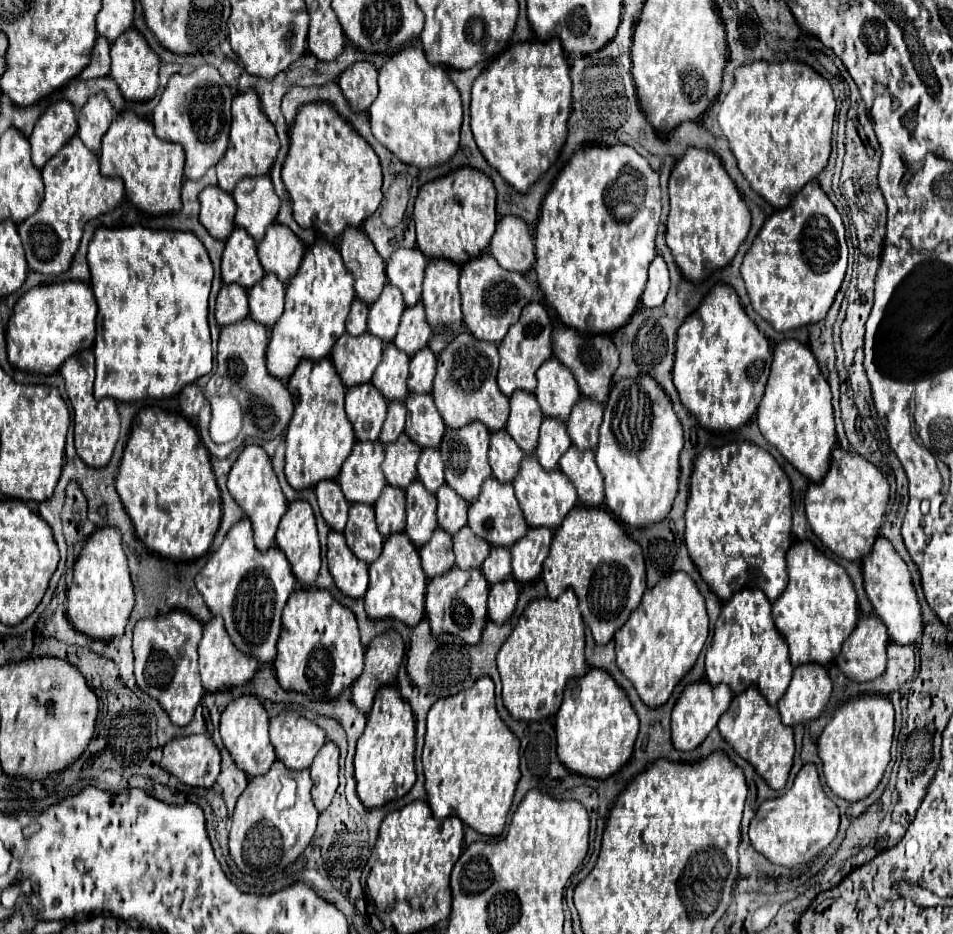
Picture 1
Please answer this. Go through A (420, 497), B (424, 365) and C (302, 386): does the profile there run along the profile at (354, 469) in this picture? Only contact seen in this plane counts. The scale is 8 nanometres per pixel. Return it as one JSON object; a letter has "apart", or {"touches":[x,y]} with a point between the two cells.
{"A":"apart","B":"apart","C":{"touches":[346,458]}}

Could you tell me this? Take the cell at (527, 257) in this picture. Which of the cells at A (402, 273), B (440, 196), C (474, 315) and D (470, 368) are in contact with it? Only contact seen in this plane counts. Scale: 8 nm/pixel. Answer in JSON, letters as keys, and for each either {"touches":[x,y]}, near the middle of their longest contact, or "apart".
{"A":"apart","B":{"touches":[493,234]},"C":{"touches":[502,265]},"D":"apart"}

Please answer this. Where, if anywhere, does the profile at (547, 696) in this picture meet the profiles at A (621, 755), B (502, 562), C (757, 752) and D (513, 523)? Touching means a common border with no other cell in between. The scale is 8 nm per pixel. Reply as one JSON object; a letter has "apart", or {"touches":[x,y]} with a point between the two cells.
{"A":{"touches":[565,690]},"B":"apart","C":"apart","D":"apart"}

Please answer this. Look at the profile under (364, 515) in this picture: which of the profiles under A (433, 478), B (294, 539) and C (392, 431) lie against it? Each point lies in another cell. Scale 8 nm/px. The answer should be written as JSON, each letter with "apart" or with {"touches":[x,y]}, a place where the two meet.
{"A":"apart","B":"apart","C":"apart"}

